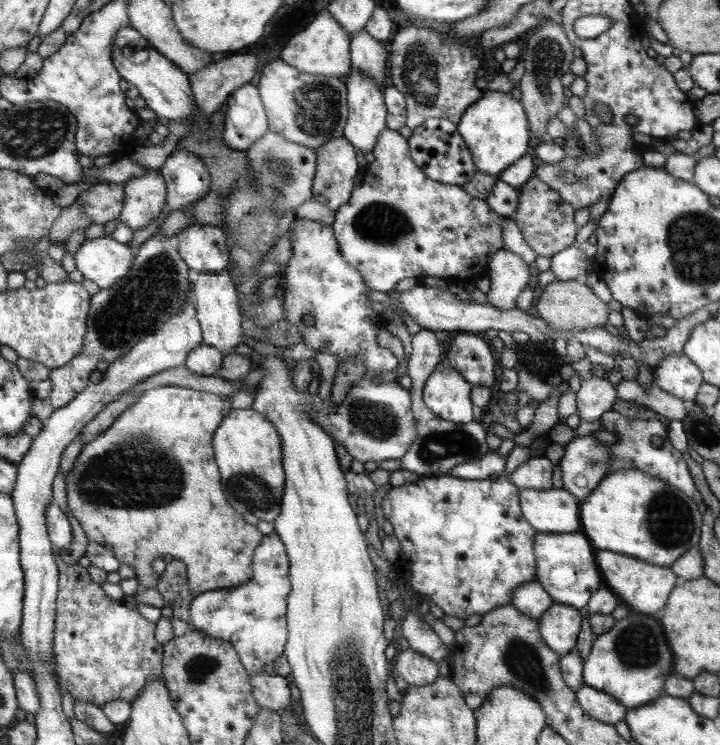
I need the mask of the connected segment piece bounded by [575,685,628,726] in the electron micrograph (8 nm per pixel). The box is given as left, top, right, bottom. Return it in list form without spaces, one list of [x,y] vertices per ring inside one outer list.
[[[583,685],[576,694],[580,708],[595,720],[614,725],[625,720],[628,710],[608,693]]]

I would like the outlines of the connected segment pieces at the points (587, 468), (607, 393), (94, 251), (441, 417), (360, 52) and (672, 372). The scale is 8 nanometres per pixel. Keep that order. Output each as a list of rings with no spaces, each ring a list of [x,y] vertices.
[[[591,434],[573,438],[564,447],[563,457],[558,462],[562,488],[583,503],[609,472],[608,460],[608,446],[593,439]]]
[[[587,376],[580,381],[580,387],[575,393],[576,412],[580,420],[593,422],[611,409],[617,401],[615,386],[605,377]]]
[[[111,237],[84,239],[73,253],[75,269],[99,289],[113,286],[132,270],[135,253]]]
[[[443,361],[425,380],[422,399],[440,423],[466,426],[471,421],[469,384],[455,368]]]
[[[359,29],[351,36],[351,66],[384,89],[385,75],[388,73],[388,52],[377,40],[369,36],[365,29]]]
[[[683,354],[665,355],[651,373],[655,386],[687,404],[696,398],[703,382],[699,369]]]

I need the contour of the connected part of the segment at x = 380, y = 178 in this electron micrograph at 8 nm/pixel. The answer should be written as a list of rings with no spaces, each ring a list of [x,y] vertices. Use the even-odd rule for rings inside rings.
[[[386,127],[380,132],[380,136],[376,140],[376,146],[373,147],[371,154],[373,154],[374,161],[369,164],[364,171],[366,178],[352,191],[352,196],[348,202],[334,212],[335,220],[333,220],[333,223],[330,225],[333,234],[336,236],[336,240],[340,242],[340,250],[344,256],[344,260],[361,274],[364,278],[364,284],[368,286],[369,290],[389,293],[393,290],[395,284],[397,284],[399,280],[403,280],[403,278],[422,278],[425,276],[433,276],[444,280],[453,278],[454,280],[464,282],[473,280],[480,281],[487,271],[489,258],[491,258],[493,253],[503,248],[500,225],[502,220],[505,219],[504,216],[497,216],[497,212],[493,212],[493,210],[489,208],[487,201],[469,196],[467,192],[461,190],[461,187],[441,184],[425,176],[423,170],[412,160],[408,139],[403,138],[397,131],[391,128]],[[443,230],[455,233],[455,238],[453,238],[453,240],[446,240],[443,234],[441,234]]]

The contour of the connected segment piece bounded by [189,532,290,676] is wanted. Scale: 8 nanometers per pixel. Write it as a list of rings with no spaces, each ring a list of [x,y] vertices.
[[[271,532],[256,546],[252,559],[252,575],[247,582],[235,588],[221,588],[197,594],[190,602],[189,618],[193,622],[193,628],[231,644],[249,676],[263,673],[265,666],[273,664],[284,654],[285,640],[288,640],[288,634],[285,634],[288,632],[285,630],[285,598],[288,598],[287,594],[290,593],[287,582],[287,558],[283,541]]]

